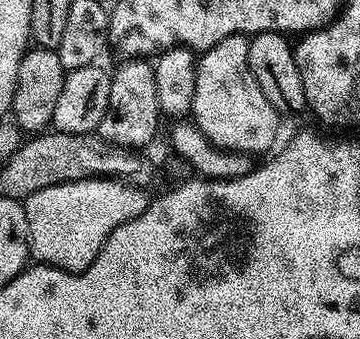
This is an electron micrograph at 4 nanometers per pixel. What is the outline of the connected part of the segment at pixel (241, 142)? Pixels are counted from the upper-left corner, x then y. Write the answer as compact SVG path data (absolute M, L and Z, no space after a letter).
M230 35L198 56L197 83L190 114L205 137L227 151L272 150L270 147L279 135L281 116L269 97L261 93L261 85L257 85L257 77L253 77L253 69L249 69L248 36Z

